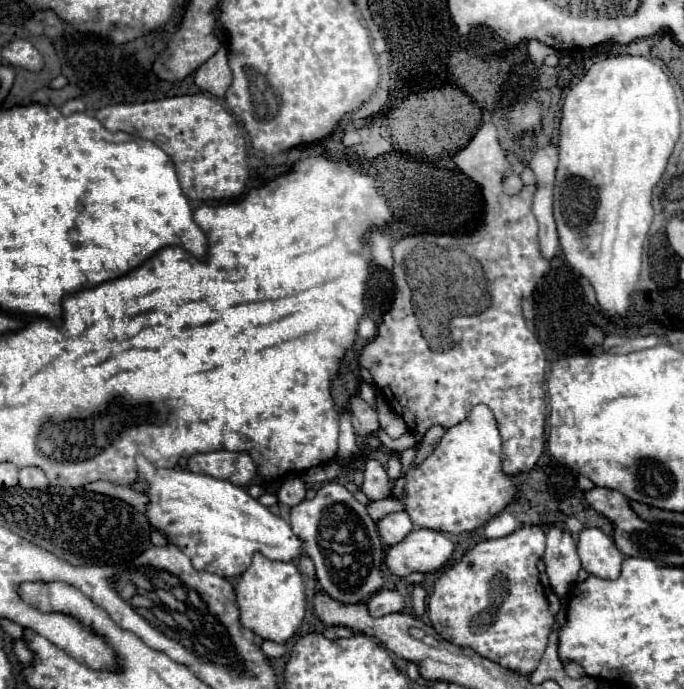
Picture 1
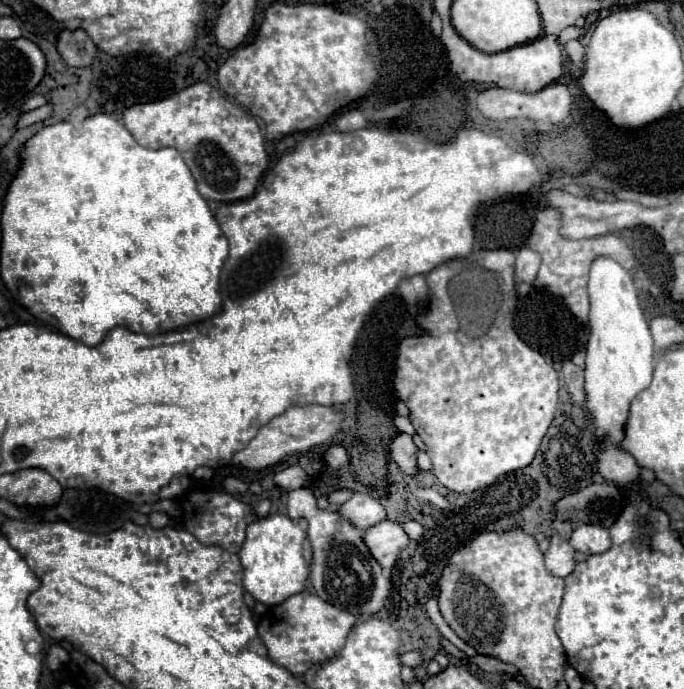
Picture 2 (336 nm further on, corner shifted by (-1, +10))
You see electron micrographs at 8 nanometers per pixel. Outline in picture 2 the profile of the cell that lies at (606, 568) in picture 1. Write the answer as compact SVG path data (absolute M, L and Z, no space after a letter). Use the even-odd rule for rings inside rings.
M581 524L573 530L569 544L583 554L603 554L607 552L607 548L611 548L611 536L605 528L593 524Z

